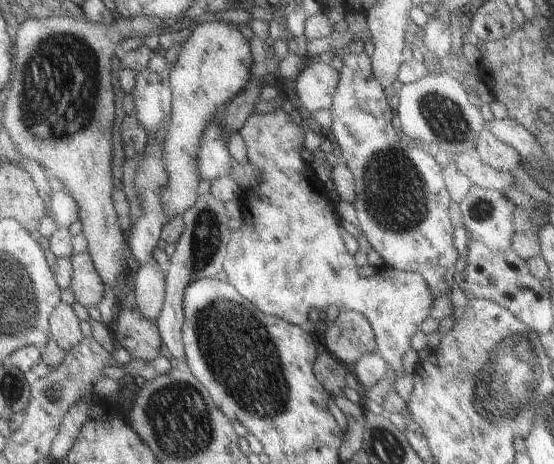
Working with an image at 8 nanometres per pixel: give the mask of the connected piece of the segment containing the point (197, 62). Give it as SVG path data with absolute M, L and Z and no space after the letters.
M203 20L191 28L191 34L181 46L179 56L175 58L175 64L169 74L169 87L171 92L171 111L167 128L162 143L164 166L166 171L166 188L160 193L160 200L164 217L171 219L181 215L189 206L194 204L197 198L196 165L194 157L197 151L198 139L201 132L209 121L209 118L225 106L247 84L252 68L252 55L249 53L247 38L243 37L237 26L226 24L221 20Z

